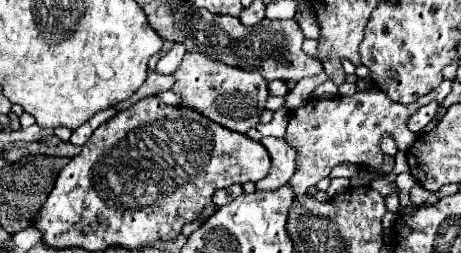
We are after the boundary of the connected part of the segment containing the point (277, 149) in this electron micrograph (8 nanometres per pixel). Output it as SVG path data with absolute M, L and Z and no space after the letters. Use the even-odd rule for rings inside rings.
M262 138L260 140L272 158L272 170L266 178L256 182L256 190L278 190L284 186L296 170L296 148L286 142L286 138Z

